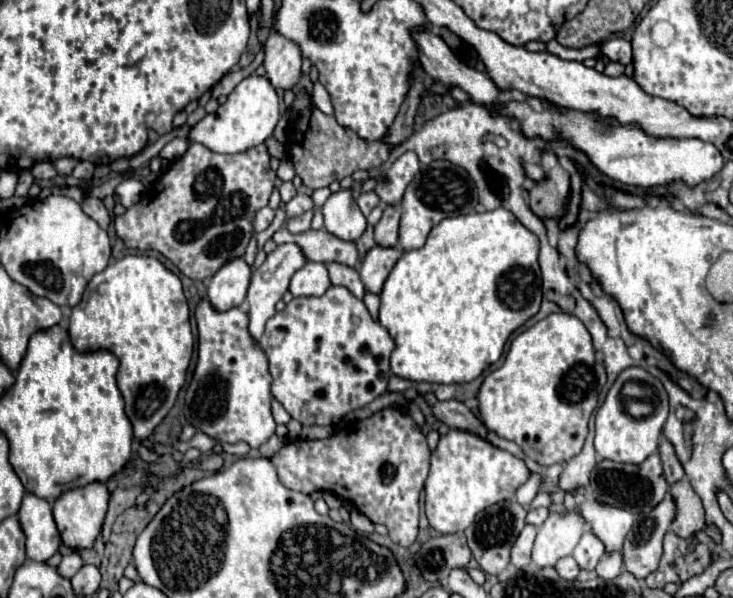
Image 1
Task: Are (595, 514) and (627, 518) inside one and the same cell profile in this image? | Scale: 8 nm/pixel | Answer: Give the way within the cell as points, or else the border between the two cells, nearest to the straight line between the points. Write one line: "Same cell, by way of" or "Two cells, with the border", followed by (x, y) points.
Same cell, by way of (611, 520)

